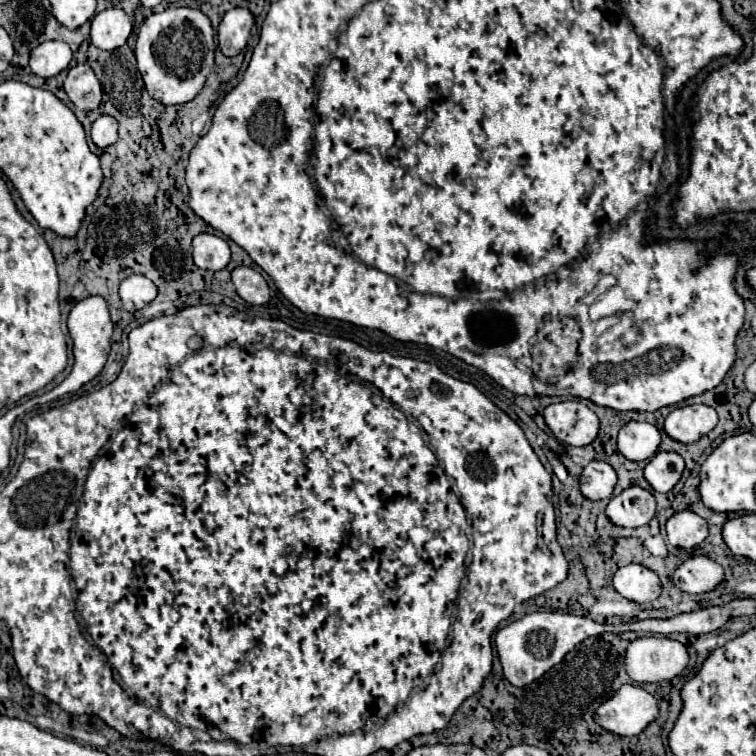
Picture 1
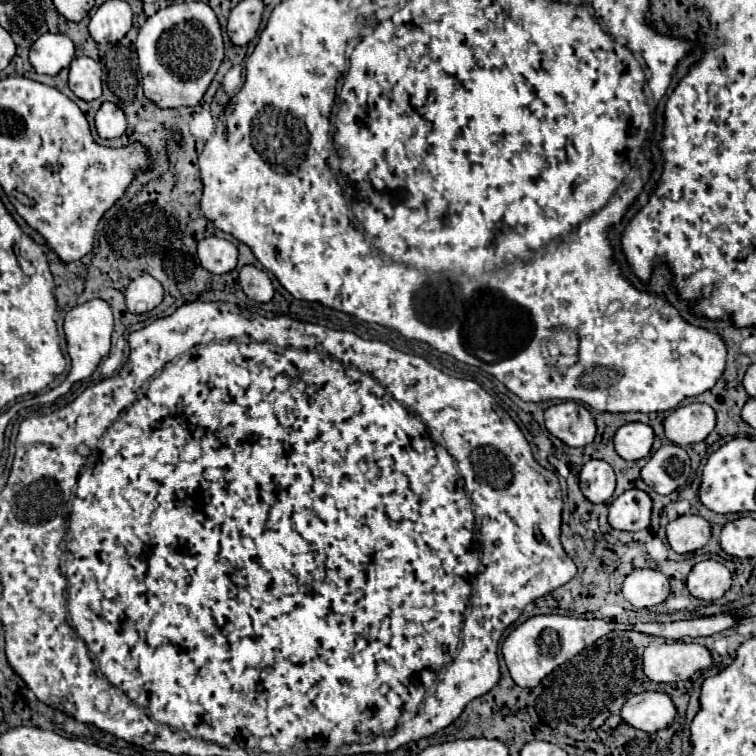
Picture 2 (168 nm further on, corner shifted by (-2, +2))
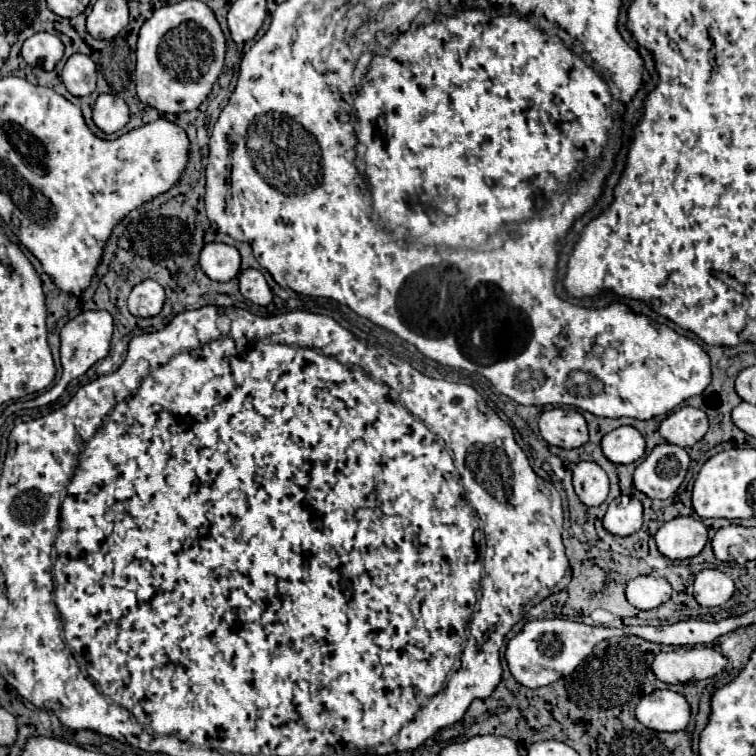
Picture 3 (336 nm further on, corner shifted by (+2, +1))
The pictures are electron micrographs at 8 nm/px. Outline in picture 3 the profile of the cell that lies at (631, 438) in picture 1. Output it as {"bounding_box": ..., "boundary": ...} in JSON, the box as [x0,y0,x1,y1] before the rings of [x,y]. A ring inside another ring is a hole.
{"bounding_box":[601,426,645,464],"boundary":[[[621,426],[603,436],[601,448],[613,464],[631,464],[645,454],[645,438],[637,428]]]}

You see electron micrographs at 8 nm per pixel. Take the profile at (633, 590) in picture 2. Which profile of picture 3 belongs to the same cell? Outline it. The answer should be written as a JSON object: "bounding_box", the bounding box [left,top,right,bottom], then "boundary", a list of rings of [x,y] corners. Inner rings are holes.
{"bounding_box":[625,576,671,610],"boundary":[[[637,576],[627,582],[625,596],[631,606],[639,610],[651,610],[669,600],[671,584],[657,576]]]}

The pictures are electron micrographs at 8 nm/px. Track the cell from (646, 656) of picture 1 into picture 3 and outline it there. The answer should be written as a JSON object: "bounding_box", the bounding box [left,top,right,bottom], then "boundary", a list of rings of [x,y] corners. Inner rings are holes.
{"bounding_box":[653,646,727,684],"boundary":[[[709,646],[677,648],[659,652],[653,660],[653,674],[665,684],[683,684],[689,680],[705,680],[717,676],[727,658]]]}

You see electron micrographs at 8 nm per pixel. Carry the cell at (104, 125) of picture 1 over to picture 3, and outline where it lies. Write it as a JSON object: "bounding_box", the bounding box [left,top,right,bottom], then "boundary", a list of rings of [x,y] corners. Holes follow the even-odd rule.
{"bounding_box":[93,94,129,134],"boundary":[[[101,94],[93,106],[93,122],[105,134],[119,132],[129,122],[129,108],[119,96]]]}

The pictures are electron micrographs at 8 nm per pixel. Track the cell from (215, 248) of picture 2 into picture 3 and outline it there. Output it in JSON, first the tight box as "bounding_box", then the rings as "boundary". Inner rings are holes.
{"bounding_box":[199,242,241,282],"boundary":[[[211,242],[211,244],[203,246],[201,256],[199,256],[199,264],[211,280],[229,282],[231,278],[235,278],[239,274],[241,256],[235,246]]]}

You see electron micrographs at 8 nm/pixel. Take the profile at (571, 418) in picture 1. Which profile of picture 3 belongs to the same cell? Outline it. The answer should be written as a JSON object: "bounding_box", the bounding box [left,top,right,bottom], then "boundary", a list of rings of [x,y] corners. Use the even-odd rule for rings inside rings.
{"bounding_box":[539,408,589,448],"boundary":[[[551,408],[539,418],[539,430],[547,444],[559,448],[579,448],[589,440],[587,422],[575,408]]]}

